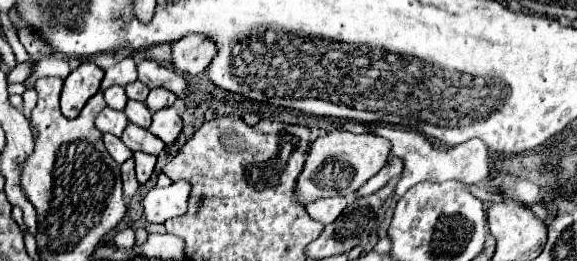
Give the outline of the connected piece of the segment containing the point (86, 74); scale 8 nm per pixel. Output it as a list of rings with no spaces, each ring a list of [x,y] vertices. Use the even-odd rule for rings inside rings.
[[[81,63],[75,71],[65,79],[65,87],[61,93],[61,111],[67,117],[77,117],[87,99],[91,99],[99,91],[99,83],[103,79],[103,69],[95,63]]]

